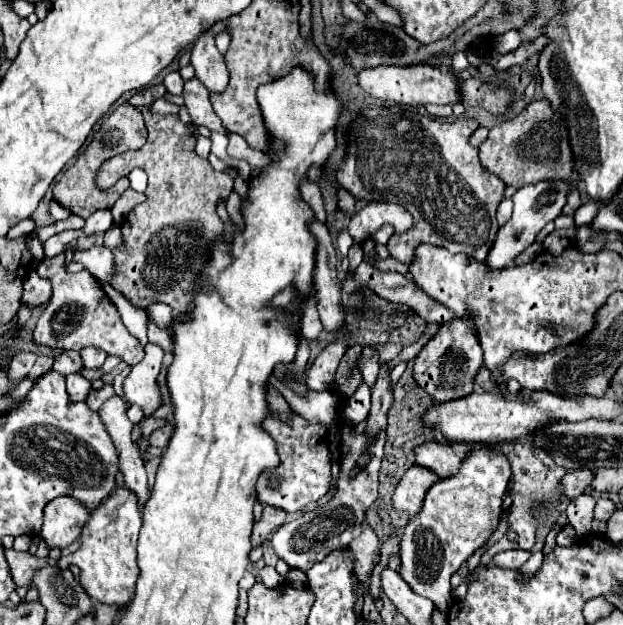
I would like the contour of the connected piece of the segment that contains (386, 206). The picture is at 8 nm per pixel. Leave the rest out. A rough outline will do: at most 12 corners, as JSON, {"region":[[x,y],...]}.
{"region":[[366,203],[348,223],[362,245],[384,225],[412,227],[412,215],[394,203]]}

